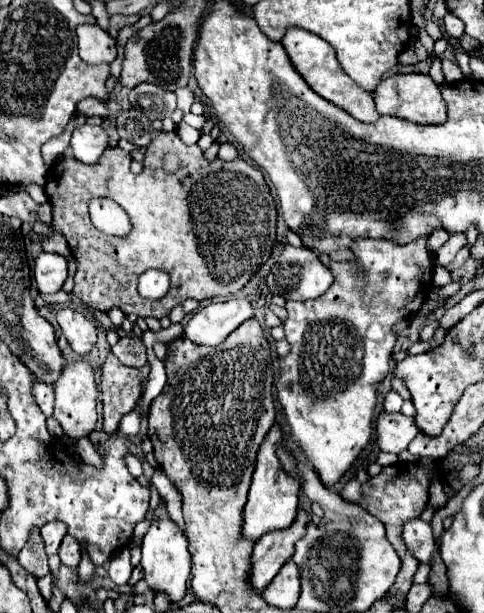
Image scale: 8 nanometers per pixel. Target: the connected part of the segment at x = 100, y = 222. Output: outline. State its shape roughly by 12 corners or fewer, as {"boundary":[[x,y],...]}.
{"boundary":[[91,200],[93,226],[105,234],[125,236],[127,214],[111,200]]}

